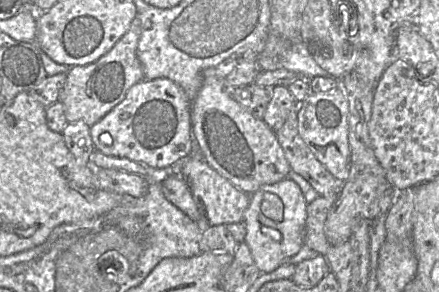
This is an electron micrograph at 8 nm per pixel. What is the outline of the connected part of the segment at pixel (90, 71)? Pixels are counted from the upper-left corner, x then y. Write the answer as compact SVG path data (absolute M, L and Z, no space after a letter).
M136 16L127 32L106 54L90 64L68 69L66 83L59 99L64 105L67 122L83 121L92 126L125 98L131 86L144 79L143 68L137 57L140 35L141 21Z

